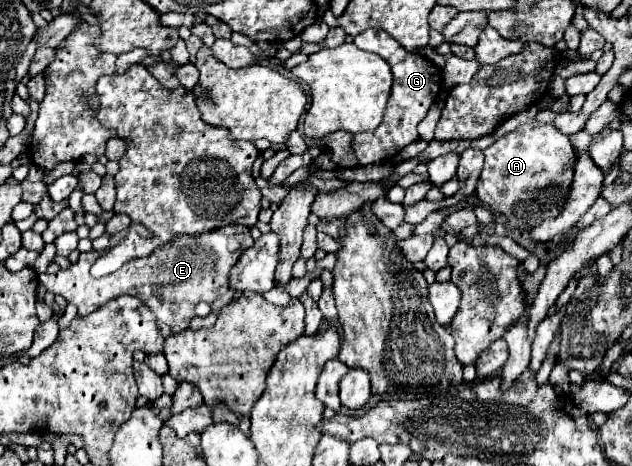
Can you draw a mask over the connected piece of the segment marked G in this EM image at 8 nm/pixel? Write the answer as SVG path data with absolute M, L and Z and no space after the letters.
M368 27L364 33L360 33L354 43L362 49L368 49L382 59L388 61L392 73L394 73L394 85L392 85L392 95L388 99L386 115L384 121L378 125L376 131L372 133L362 133L354 137L354 151L358 155L360 165L370 165L370 163L382 163L388 159L394 159L406 145L414 143L418 139L416 125L426 117L430 105L434 103L438 91L440 91L440 81L442 81L442 71L428 61L426 57L414 55L406 51L392 35L388 35L382 29Z

